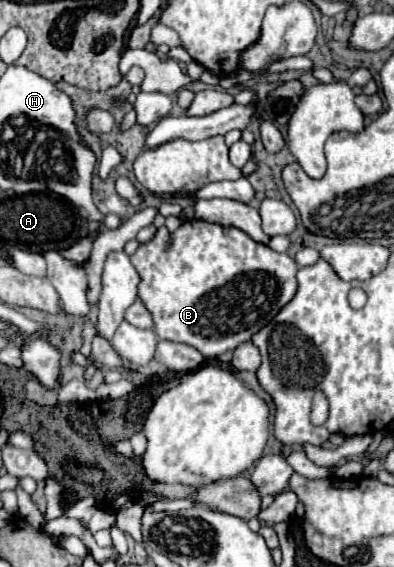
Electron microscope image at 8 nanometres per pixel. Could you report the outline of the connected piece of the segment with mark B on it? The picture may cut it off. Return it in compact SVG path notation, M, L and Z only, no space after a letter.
M188 220L174 234L174 244L168 250L166 242L170 232L166 226L158 228L150 242L138 246L130 256L134 268L140 274L138 298L154 320L154 332L160 340L184 342L204 354L204 358L218 358L220 354L234 350L238 344L248 342L252 334L264 328L296 294L296 262L288 254L270 250L264 244L252 242L242 230L224 228L204 220Z

